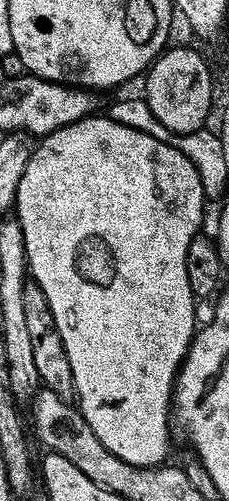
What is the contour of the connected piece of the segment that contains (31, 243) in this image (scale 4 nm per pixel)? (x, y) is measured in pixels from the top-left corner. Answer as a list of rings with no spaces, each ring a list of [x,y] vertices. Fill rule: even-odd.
[[[89,116],[68,124],[58,131],[47,134],[35,145],[34,155],[28,160],[28,168],[24,168],[24,176],[40,176],[40,188],[36,188],[38,198],[17,198],[16,217],[24,232],[29,275],[33,281],[38,282],[47,297],[60,340],[63,341],[64,352],[67,354],[68,363],[71,364],[78,409],[90,419],[91,428],[98,431],[98,439],[102,441],[104,448],[108,448],[108,452],[112,452],[112,456],[120,456],[120,460],[133,466],[160,466],[167,461],[166,453],[170,450],[169,422],[172,422],[172,395],[178,377],[178,367],[181,366],[196,333],[196,297],[189,287],[185,257],[193,238],[203,229],[201,226],[204,197],[201,178],[189,156],[174,146],[162,143],[136,128],[125,127],[109,116],[98,117]]]

